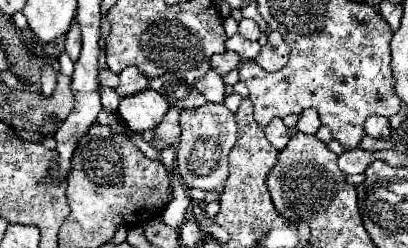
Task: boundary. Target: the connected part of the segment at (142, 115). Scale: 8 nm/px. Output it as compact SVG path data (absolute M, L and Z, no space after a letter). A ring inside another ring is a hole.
M144 89L130 97L122 97L118 115L128 129L132 129L134 133L142 133L146 129L154 129L166 115L168 107L170 105L160 93L156 93L154 89Z

